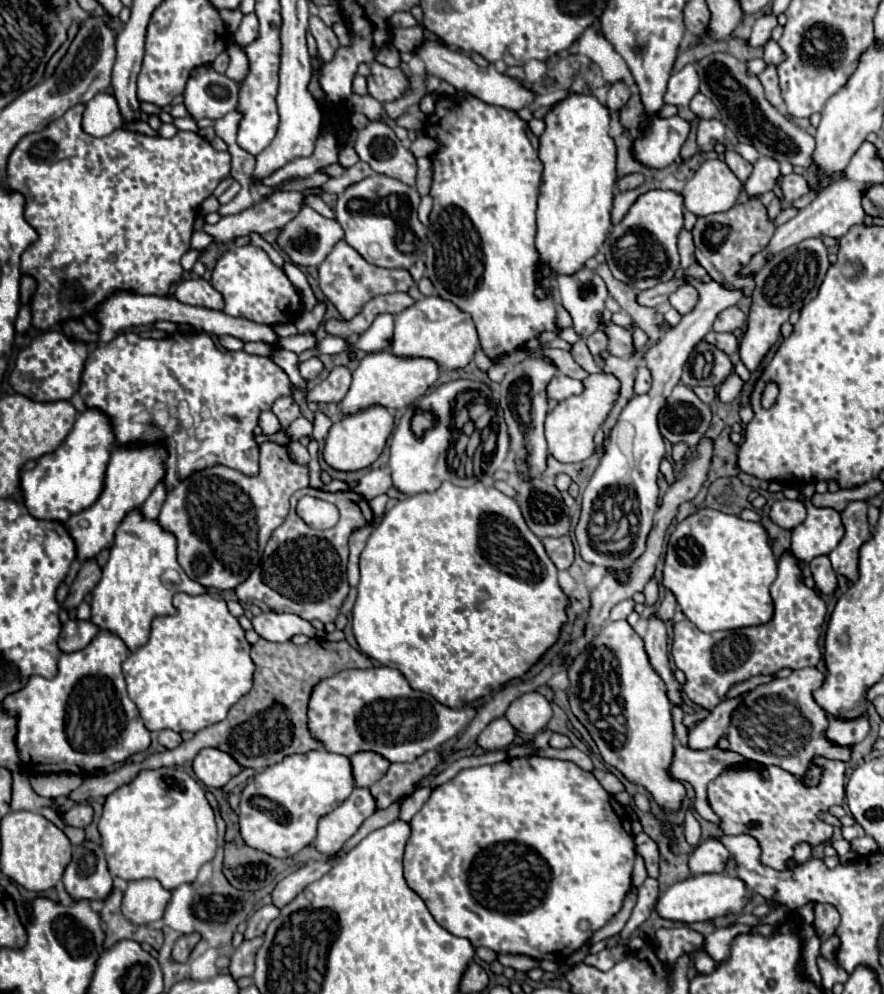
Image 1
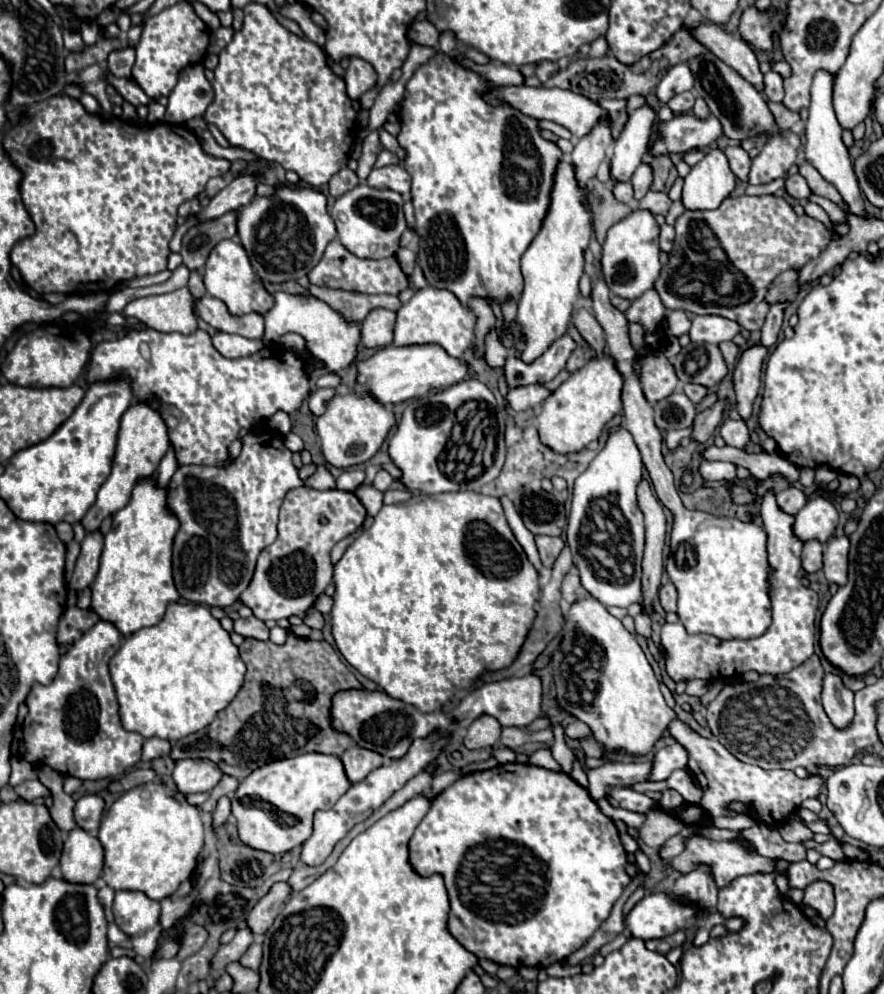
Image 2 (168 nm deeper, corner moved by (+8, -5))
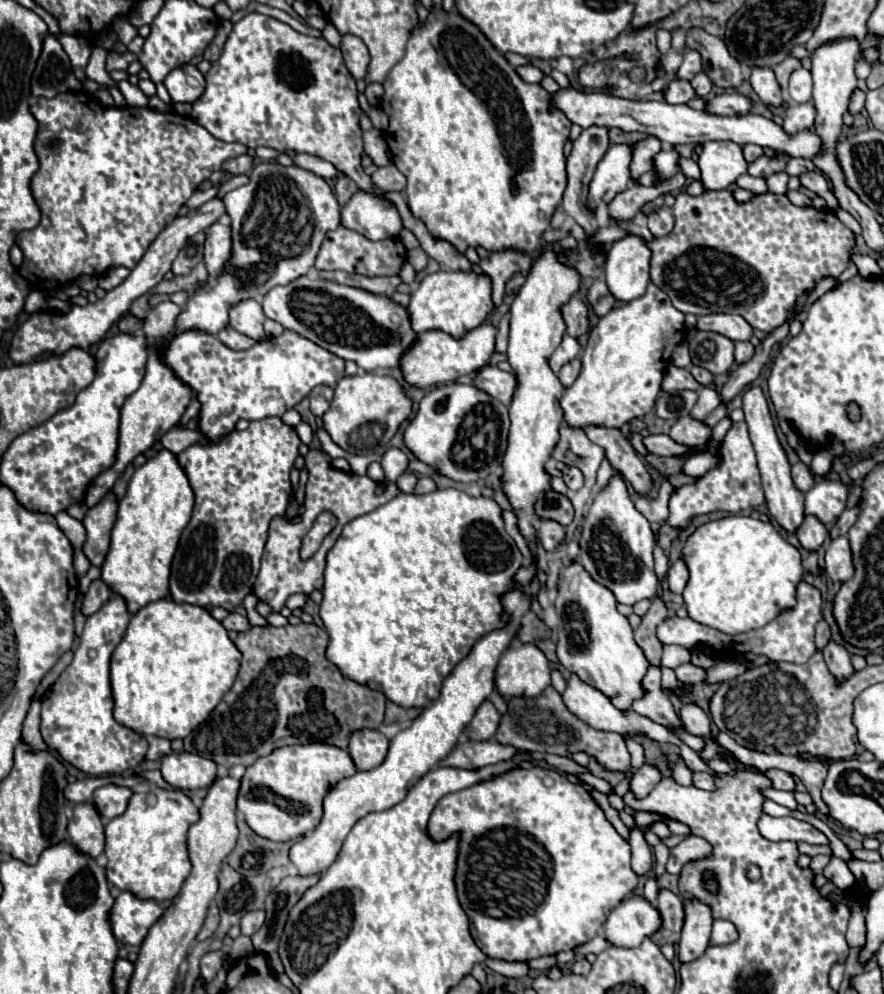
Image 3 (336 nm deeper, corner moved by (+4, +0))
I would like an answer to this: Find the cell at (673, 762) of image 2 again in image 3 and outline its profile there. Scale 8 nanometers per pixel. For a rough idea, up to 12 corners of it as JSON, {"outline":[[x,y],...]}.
{"outline":[[645,763],[631,779],[631,791],[645,797],[663,771],[657,763]]}

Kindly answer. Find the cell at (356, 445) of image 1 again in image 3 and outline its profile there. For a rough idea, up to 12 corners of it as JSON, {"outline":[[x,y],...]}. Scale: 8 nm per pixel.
{"outline":[[343,377],[323,427],[345,451],[385,447],[411,399],[393,377]]}

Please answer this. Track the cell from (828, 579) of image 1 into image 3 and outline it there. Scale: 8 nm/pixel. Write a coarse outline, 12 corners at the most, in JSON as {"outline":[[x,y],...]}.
{"outline":[[805,517],[797,529],[803,549],[817,551],[827,539],[819,519]]}

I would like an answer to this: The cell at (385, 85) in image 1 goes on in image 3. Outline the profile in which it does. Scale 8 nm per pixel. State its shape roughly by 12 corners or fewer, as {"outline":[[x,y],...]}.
{"outline":[[345,35],[341,53],[355,79],[365,79],[371,61],[365,43]]}

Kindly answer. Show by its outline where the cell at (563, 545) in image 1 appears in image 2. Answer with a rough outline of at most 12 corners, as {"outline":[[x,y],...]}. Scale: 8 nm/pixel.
{"outline":[[535,536],[545,568],[551,568],[563,550],[563,538]]}

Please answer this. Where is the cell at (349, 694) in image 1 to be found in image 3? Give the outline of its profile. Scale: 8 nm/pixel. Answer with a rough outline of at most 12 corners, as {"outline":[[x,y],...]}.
{"outline":[[535,645],[509,647],[495,669],[505,701],[537,699],[551,669]]}

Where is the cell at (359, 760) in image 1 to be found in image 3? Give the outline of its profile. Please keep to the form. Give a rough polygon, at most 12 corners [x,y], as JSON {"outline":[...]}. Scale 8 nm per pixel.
{"outline":[[355,731],[349,755],[359,771],[379,767],[389,741],[381,731]]}

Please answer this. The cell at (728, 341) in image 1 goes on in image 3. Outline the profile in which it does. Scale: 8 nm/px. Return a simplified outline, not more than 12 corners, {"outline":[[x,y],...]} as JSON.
{"outline":[[749,341],[735,343],[735,361],[749,361],[753,347]]}

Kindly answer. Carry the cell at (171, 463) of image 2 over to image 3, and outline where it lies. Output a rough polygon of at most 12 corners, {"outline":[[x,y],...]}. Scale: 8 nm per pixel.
{"outline":[[193,397],[187,405],[179,429],[199,415],[199,401]]}

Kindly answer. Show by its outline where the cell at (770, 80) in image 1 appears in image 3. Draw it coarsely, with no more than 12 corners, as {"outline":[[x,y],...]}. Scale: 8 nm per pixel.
{"outline":[[787,57],[775,65],[773,71],[783,91],[787,91],[791,71],[801,63],[799,59]]}

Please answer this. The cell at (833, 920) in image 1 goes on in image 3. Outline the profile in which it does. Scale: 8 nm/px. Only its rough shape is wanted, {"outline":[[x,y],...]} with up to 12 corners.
{"outline":[[831,859],[825,875],[835,887],[845,891],[855,883],[843,859]]}

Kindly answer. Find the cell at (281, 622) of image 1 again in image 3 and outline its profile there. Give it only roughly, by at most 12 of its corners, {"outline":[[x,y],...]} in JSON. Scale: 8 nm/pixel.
{"outline":[[239,613],[223,619],[227,631],[249,631],[251,623]]}

